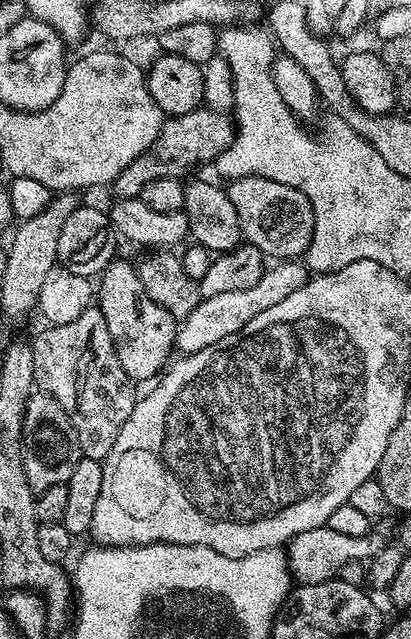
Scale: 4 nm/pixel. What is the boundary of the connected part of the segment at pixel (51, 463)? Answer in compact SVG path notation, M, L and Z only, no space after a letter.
M34 390L25 406L25 420L21 430L23 465L27 469L27 481L35 493L51 489L51 485L68 483L75 465L83 458L75 429L67 413L47 392Z

